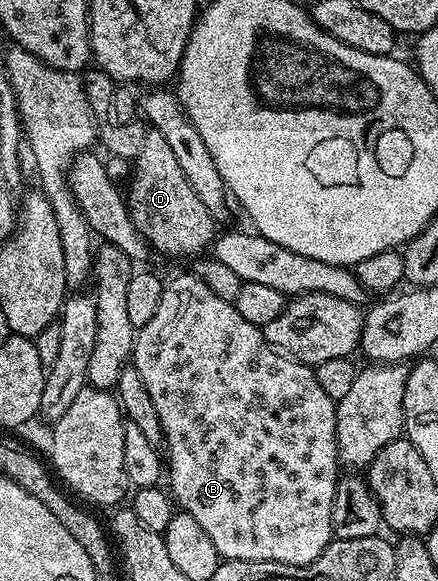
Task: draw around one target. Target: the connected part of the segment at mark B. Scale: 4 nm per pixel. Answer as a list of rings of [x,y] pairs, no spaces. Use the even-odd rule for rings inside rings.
[[[195,272],[180,273],[173,281],[169,280],[165,284],[162,291],[162,300],[158,302],[158,311],[154,311],[154,315],[150,318],[150,323],[146,323],[136,331],[136,341],[132,345],[131,364],[136,366],[138,375],[142,375],[142,383],[146,383],[146,391],[150,391],[150,400],[154,403],[154,411],[158,411],[158,423],[162,423],[162,431],[164,432],[163,448],[166,450],[166,485],[170,490],[170,496],[177,506],[183,512],[194,515],[194,519],[206,530],[206,535],[210,535],[210,539],[214,542],[214,547],[220,552],[221,558],[226,561],[273,561],[274,563],[286,563],[287,565],[309,565],[314,563],[314,559],[318,559],[318,555],[322,555],[322,551],[326,551],[326,547],[333,541],[332,524],[330,523],[330,507],[334,507],[334,491],[338,480],[338,472],[341,468],[340,452],[336,446],[336,402],[330,399],[330,395],[326,395],[326,391],[322,391],[322,386],[316,378],[316,370],[311,365],[305,365],[303,361],[295,360],[287,355],[281,355],[277,350],[269,345],[264,338],[261,326],[254,323],[246,323],[246,319],[242,319],[242,315],[238,315],[235,304],[226,299],[218,299],[218,295],[214,295],[214,291],[210,291],[210,287],[206,287],[206,283]]]

